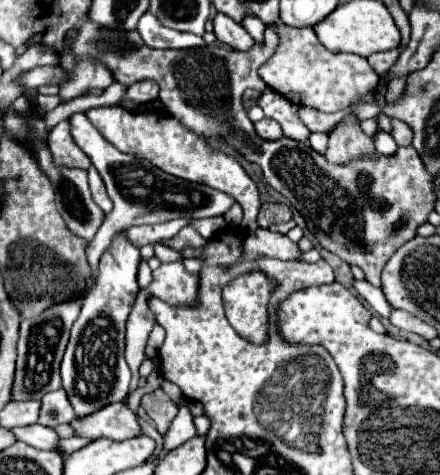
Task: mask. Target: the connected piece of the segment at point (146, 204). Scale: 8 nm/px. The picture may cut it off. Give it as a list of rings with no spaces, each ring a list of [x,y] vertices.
[[[85,119],[85,123],[71,125],[71,137],[77,143],[77,147],[97,167],[97,171],[103,177],[103,183],[107,187],[107,193],[109,193],[111,201],[115,203],[115,209],[105,217],[95,239],[89,243],[87,257],[89,257],[93,273],[97,271],[99,257],[107,249],[107,243],[111,243],[111,235],[115,235],[115,231],[121,231],[123,227],[129,229],[131,225],[163,223],[163,221],[171,221],[177,217],[199,217],[199,219],[201,217],[223,217],[229,211],[229,207],[235,203],[235,199],[231,195],[227,195],[219,189],[213,189],[213,187],[201,185],[201,183],[175,179],[173,175],[167,175],[167,173],[155,169],[155,165],[151,165],[143,159],[135,159],[131,155],[117,151],[89,123],[89,119]]]

